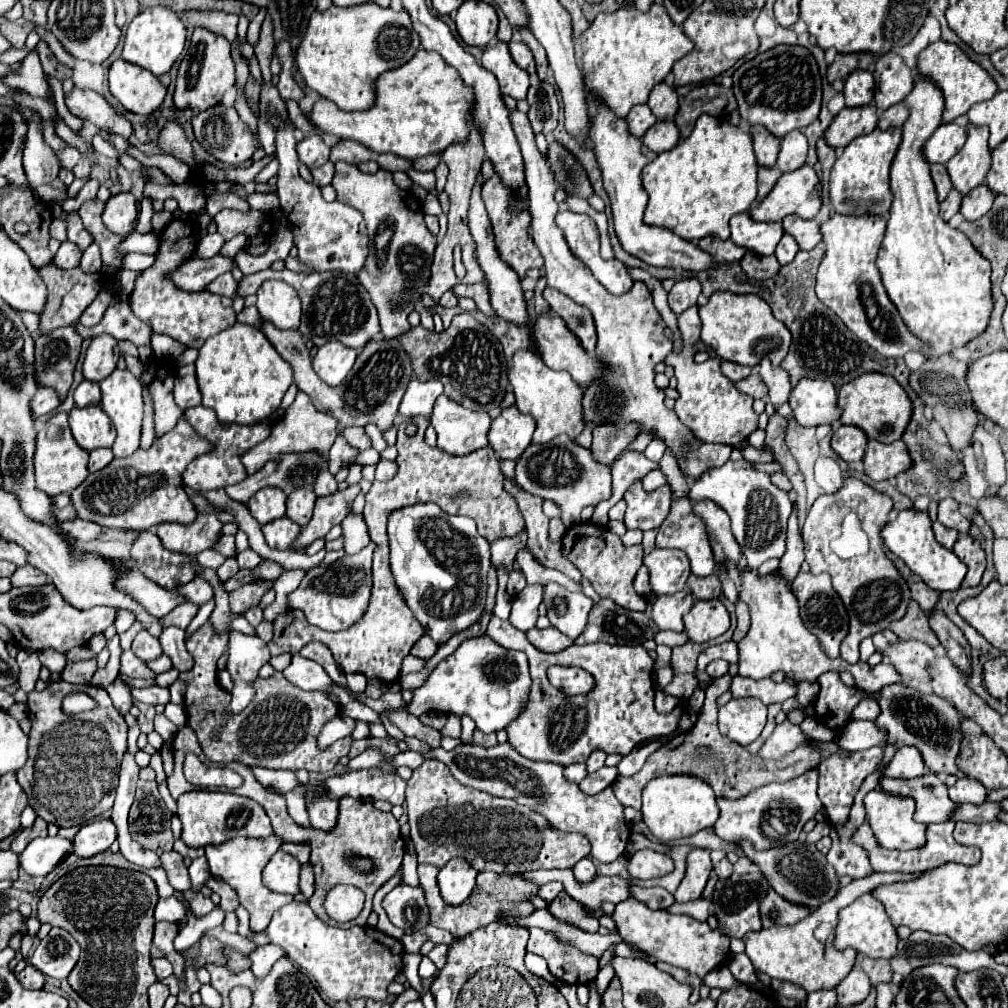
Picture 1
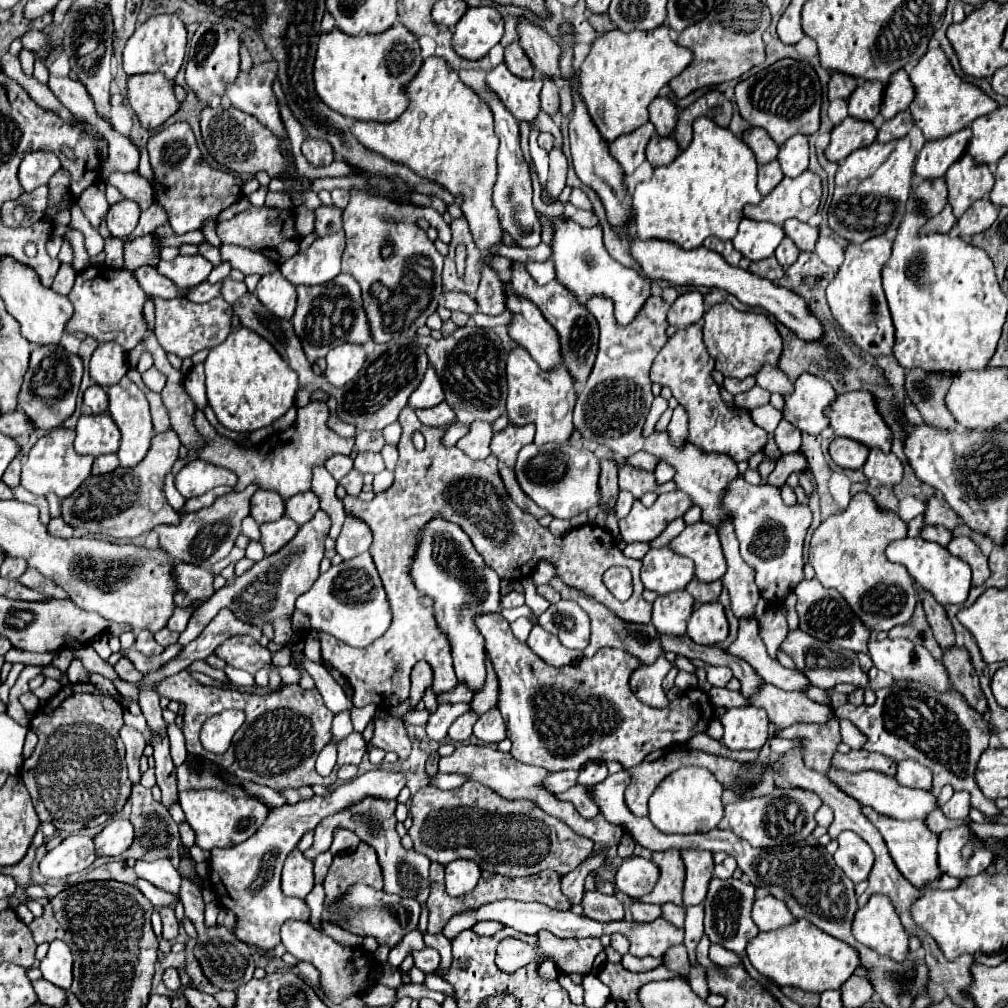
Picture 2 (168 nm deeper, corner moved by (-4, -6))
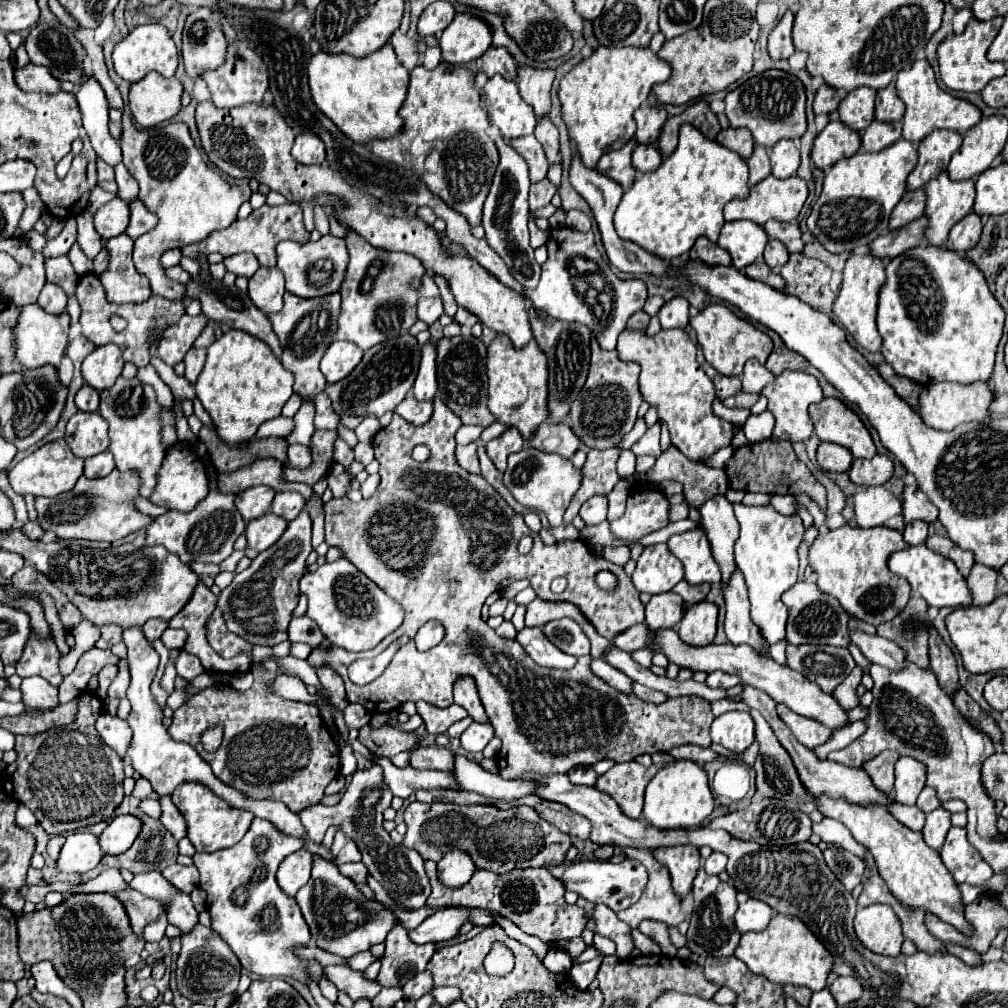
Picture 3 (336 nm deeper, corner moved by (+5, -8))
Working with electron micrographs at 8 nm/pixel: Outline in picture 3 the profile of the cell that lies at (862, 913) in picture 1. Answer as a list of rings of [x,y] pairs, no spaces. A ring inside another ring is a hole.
[[[869,905],[855,915],[855,933],[873,953],[895,957],[901,951],[901,923],[889,905]]]

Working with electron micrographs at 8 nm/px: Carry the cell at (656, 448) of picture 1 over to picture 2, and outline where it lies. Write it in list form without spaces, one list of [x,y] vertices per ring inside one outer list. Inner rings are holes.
[[[660,463],[660,465],[656,467],[654,475],[656,475],[658,485],[662,485],[662,483],[666,483],[666,481],[672,481],[672,479],[674,479],[674,467],[672,467],[672,465],[668,465],[668,463]]]

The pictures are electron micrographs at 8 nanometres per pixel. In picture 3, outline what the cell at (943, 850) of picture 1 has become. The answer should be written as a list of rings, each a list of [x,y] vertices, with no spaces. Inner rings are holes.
[[[951,827],[941,847],[941,861],[957,883],[983,885],[993,877],[993,869],[983,857],[969,845],[967,833],[961,827]]]

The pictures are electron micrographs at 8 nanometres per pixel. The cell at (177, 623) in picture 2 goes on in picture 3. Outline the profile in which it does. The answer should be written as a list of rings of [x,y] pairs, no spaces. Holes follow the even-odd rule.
[[[167,627],[165,633],[161,635],[161,641],[167,649],[183,649],[183,643],[187,639],[187,633],[183,629],[171,629]]]

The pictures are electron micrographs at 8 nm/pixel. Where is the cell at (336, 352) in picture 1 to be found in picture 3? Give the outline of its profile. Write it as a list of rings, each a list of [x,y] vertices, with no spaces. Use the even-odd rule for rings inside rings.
[[[333,341],[321,359],[321,371],[327,383],[337,383],[347,377],[361,361],[363,351],[351,341]]]

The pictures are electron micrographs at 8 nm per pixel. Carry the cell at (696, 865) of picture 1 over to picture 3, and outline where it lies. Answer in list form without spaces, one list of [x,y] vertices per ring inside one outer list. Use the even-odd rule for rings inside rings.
[[[677,845],[677,847],[657,849],[653,851],[653,855],[659,863],[663,863],[669,869],[673,891],[677,893],[677,897],[685,899],[691,893],[697,871],[701,869],[699,849],[693,845]]]

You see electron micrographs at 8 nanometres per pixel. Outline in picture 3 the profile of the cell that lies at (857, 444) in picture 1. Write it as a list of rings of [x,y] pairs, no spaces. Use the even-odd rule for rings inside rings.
[[[821,443],[817,449],[817,463],[825,471],[849,471],[853,455],[849,449],[835,443]]]

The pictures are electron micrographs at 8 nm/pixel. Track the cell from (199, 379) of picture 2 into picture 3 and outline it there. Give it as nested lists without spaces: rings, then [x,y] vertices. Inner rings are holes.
[[[189,349],[187,355],[185,355],[185,379],[193,385],[203,369],[203,363],[205,363],[205,355],[207,351],[205,349]]]

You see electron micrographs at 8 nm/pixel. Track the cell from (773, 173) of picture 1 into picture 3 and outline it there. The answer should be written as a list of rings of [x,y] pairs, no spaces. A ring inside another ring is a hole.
[[[757,145],[753,155],[747,159],[747,165],[749,165],[749,187],[757,185],[759,181],[763,181],[765,177],[771,175],[771,165],[769,165],[769,155],[767,155],[767,149]]]

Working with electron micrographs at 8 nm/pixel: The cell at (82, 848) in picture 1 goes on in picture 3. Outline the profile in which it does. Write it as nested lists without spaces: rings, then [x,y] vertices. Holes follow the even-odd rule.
[[[117,815],[99,835],[99,845],[105,855],[125,853],[133,845],[139,831],[141,831],[141,821],[137,817]]]

